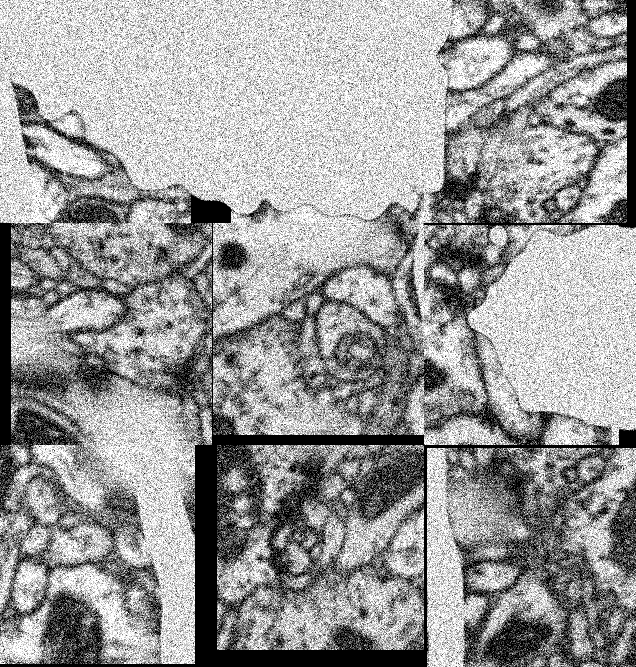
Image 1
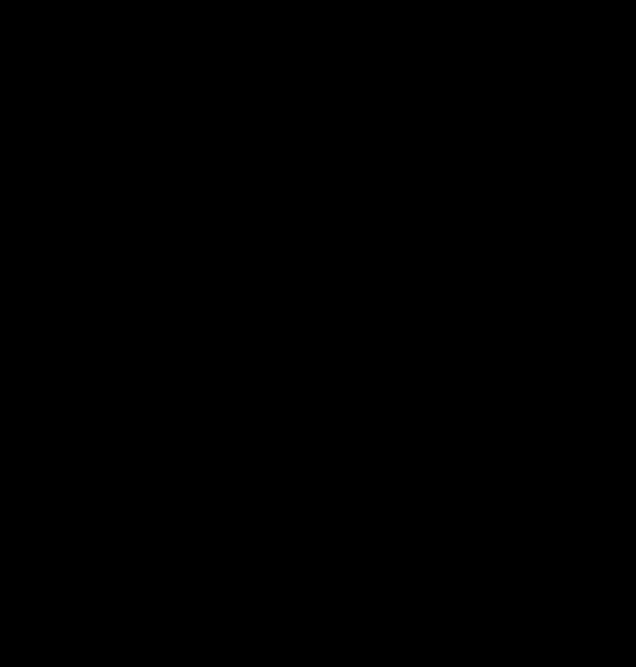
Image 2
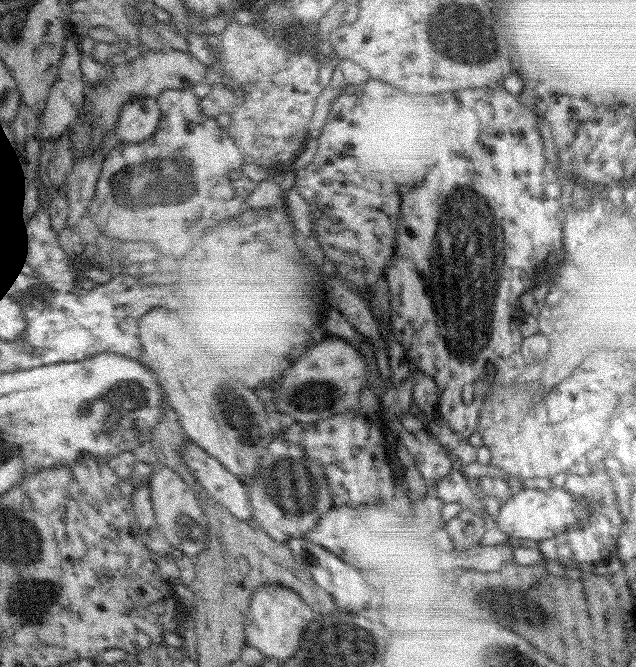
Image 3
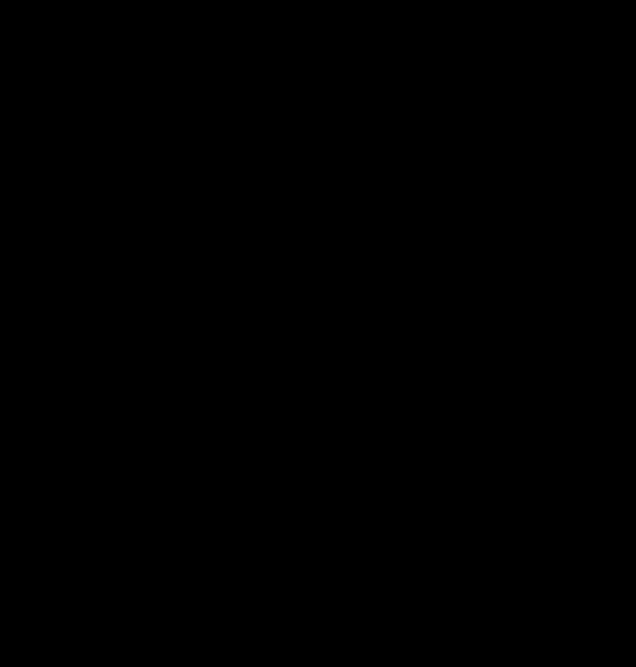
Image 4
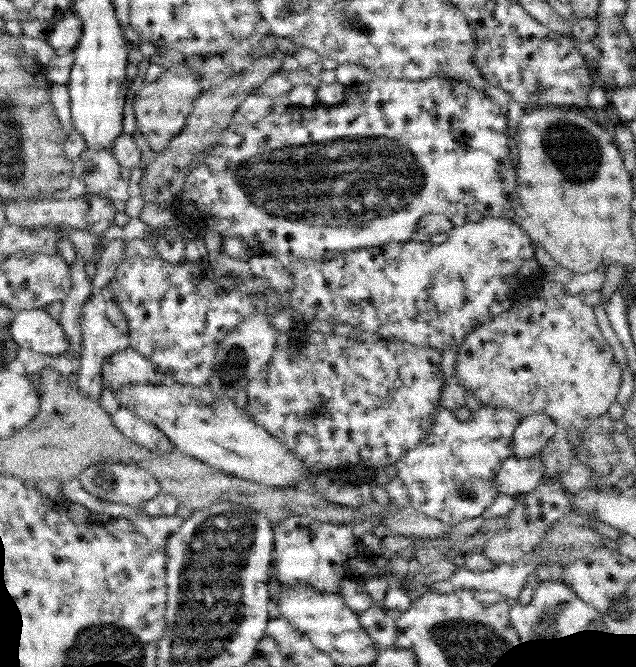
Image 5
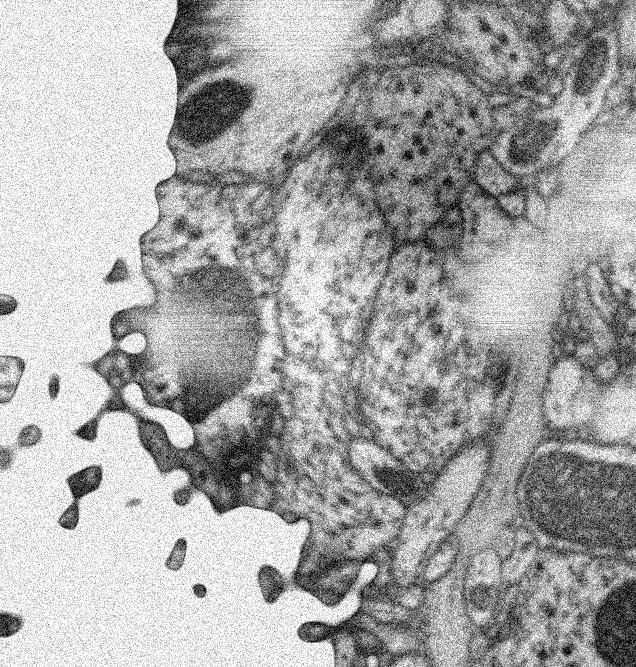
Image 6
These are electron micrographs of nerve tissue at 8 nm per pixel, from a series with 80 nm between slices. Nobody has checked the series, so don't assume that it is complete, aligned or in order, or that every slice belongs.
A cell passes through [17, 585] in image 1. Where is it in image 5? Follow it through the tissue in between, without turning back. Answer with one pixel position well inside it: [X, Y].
[514, 477]

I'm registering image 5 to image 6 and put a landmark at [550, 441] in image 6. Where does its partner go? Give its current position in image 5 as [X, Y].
[263, 534]

